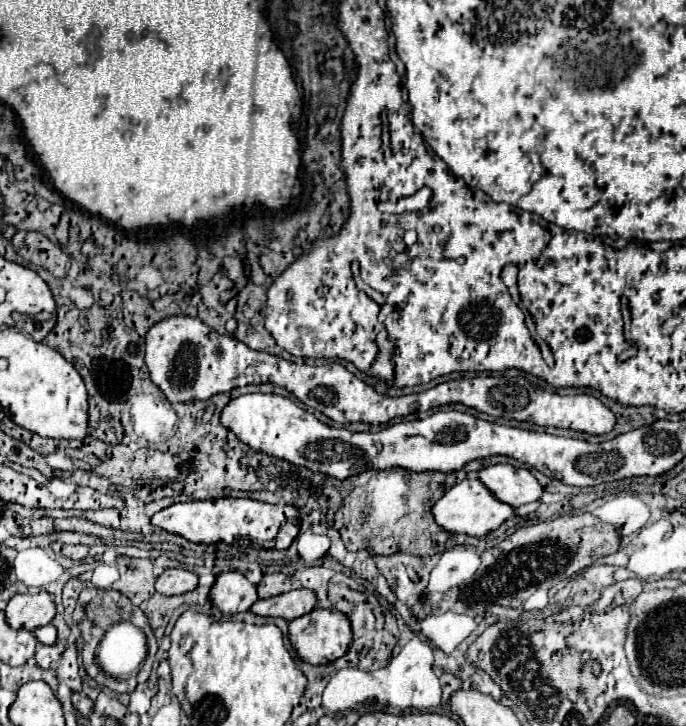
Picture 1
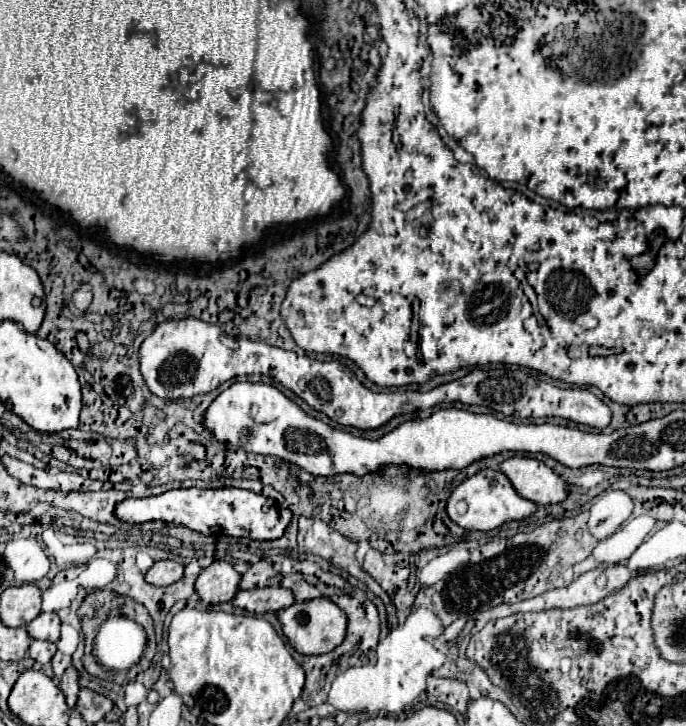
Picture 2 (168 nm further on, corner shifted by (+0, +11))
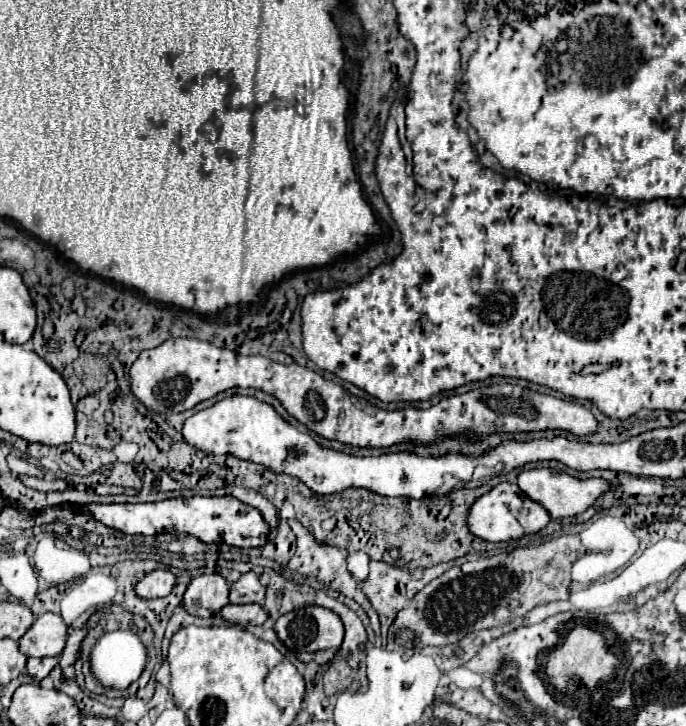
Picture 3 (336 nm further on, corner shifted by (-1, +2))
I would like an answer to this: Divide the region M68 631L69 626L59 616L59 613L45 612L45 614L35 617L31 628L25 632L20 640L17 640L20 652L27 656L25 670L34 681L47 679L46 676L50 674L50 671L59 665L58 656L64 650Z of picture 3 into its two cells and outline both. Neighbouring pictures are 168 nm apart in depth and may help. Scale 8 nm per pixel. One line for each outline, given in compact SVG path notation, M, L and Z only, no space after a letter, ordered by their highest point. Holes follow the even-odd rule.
M45 612L35 617L31 628L17 640L20 652L27 657L58 657L64 650L68 631L69 626L59 613Z
M50 656L44 658L27 657L27 666L25 670L34 681L41 681L47 679L46 676L50 674L50 671L59 665L58 657Z

